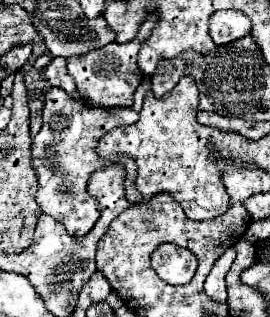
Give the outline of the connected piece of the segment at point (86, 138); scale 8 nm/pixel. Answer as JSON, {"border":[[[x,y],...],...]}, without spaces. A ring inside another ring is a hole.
{"border":[[[52,87],[46,92],[42,114],[42,128],[34,136],[32,144],[32,166],[38,176],[38,194],[36,202],[42,212],[62,222],[72,236],[86,236],[96,220],[100,218],[100,206],[86,190],[86,182],[92,172],[104,168],[106,164],[122,164],[126,168],[127,200],[140,204],[142,194],[136,190],[136,163],[130,155],[114,155],[101,158],[96,154],[96,142],[118,126],[130,126],[139,118],[139,113],[132,107],[123,108],[88,108],[82,102],[70,98],[60,88]]]}

